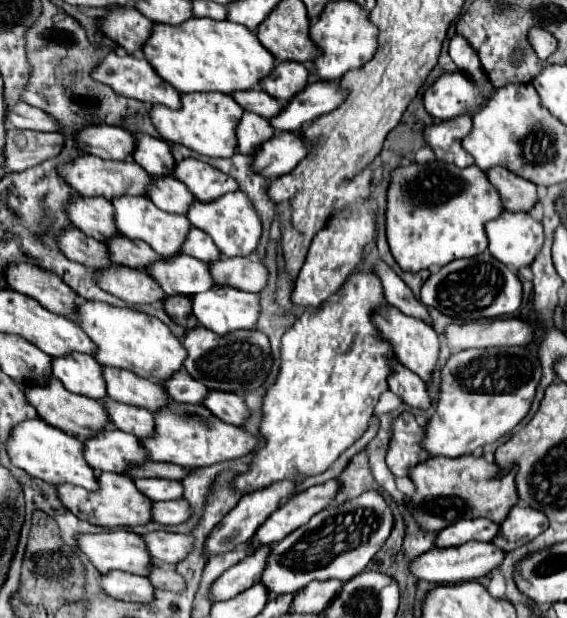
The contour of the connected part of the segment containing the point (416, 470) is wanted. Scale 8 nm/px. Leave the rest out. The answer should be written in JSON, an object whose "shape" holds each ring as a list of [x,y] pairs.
{"shape":[[[434,456],[418,464],[410,472],[410,480],[416,484],[416,496],[410,500],[410,512],[426,530],[442,530],[464,518],[490,518],[502,522],[512,506],[518,504],[516,490],[516,470],[508,474],[498,474],[500,468],[494,462],[486,462],[484,456],[458,456],[444,458]]]}

